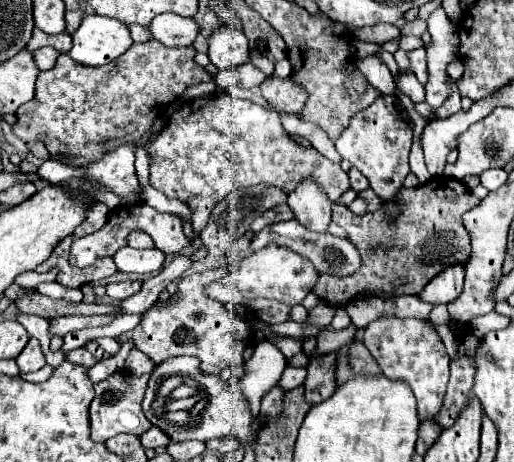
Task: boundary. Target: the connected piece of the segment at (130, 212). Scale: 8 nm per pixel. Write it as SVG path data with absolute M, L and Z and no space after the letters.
M136 202L136 204L114 208L108 216L108 222L98 232L76 240L72 244L70 264L74 264L76 268L88 268L90 264L96 264L102 258L108 258L108 256L112 258L122 246L128 246L128 236L130 236L132 230L142 230L142 232L150 234L156 248L166 252L166 254L180 252L184 246L190 244L190 240L182 232L182 218L178 214L160 214L152 206L148 206L146 202Z

